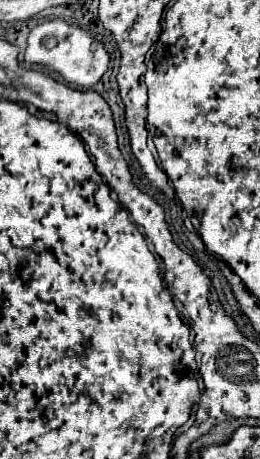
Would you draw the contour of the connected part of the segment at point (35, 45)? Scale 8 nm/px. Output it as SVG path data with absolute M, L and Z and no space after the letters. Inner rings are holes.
M49 20L49 22L37 24L31 30L27 50L25 50L25 62L51 66L67 82L83 86L83 88L93 88L109 68L109 54L103 48L103 44L93 40L85 30L71 26L63 20Z

